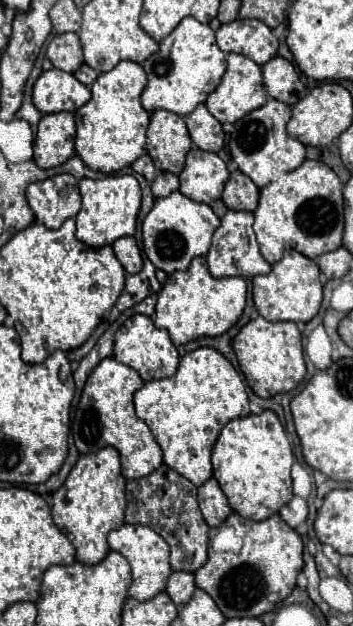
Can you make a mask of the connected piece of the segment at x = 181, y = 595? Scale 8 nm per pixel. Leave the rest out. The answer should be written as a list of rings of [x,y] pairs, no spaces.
[[[174,571],[168,579],[168,587],[166,593],[170,595],[170,599],[180,607],[184,603],[190,601],[192,593],[196,589],[194,583],[194,573],[186,573],[186,571]]]

